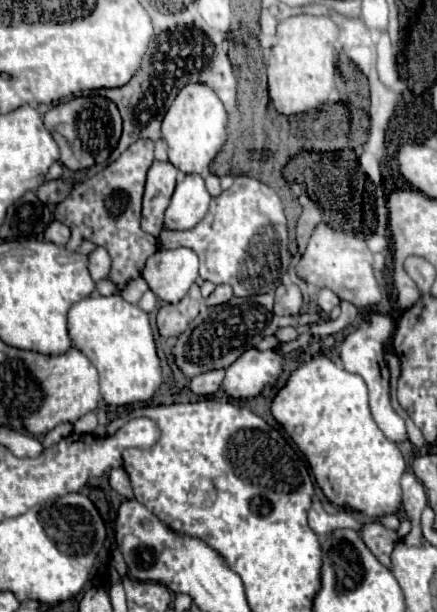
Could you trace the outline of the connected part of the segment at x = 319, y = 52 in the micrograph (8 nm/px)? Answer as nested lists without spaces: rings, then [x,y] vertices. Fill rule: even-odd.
[[[291,16],[277,26],[277,44],[267,58],[270,101],[281,114],[299,114],[327,102],[337,72],[337,24],[329,16]]]

